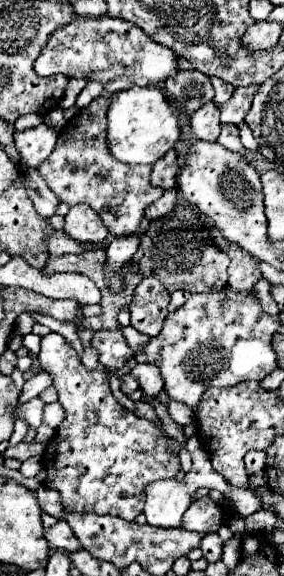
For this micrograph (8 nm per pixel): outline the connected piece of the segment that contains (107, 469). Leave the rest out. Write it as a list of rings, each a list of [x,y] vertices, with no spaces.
[[[49,332],[41,338],[37,360],[51,374],[59,404],[65,408],[65,420],[43,452],[43,468],[47,470],[45,486],[61,494],[63,506],[69,512],[111,514],[135,520],[143,512],[145,486],[175,478],[181,470],[179,456],[169,450],[171,438],[155,422],[123,408],[109,390],[103,366],[87,370],[61,334]]]

